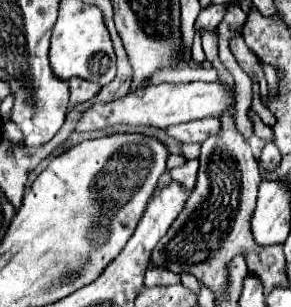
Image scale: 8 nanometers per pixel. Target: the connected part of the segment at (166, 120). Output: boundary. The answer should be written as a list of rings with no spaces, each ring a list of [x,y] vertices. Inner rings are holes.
[[[162,83],[150,87],[138,87],[128,95],[108,101],[108,103],[94,103],[90,105],[78,119],[76,131],[96,131],[106,129],[112,125],[150,125],[150,127],[170,127],[202,117],[220,117],[222,111],[228,111],[232,103],[232,89],[214,83]]]

